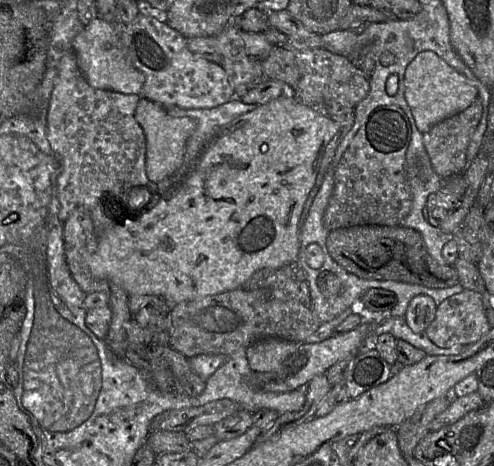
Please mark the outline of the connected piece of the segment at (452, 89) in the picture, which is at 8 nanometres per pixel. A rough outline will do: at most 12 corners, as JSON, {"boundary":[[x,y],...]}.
{"boundary":[[433,51],[406,68],[422,134],[467,109],[477,88]]}

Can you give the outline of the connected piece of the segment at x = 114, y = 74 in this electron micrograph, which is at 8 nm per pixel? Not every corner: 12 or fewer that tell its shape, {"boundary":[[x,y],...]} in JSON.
{"boundary":[[101,17],[73,39],[90,86],[140,95],[120,25]]}

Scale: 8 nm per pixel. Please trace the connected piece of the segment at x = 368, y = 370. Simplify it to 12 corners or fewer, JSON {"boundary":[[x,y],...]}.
{"boundary":[[360,349],[344,380],[350,398],[393,375],[374,349]]}

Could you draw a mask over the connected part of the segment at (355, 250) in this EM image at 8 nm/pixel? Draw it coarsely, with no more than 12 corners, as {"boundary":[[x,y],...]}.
{"boundary":[[412,228],[328,233],[341,267],[362,279],[434,289],[459,283]]}

